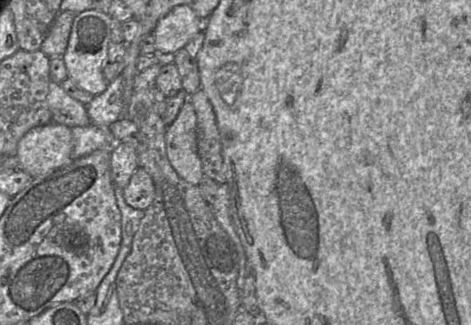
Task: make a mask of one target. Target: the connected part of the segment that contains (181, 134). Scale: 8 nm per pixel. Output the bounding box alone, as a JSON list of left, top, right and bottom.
[165,99,204,185]

